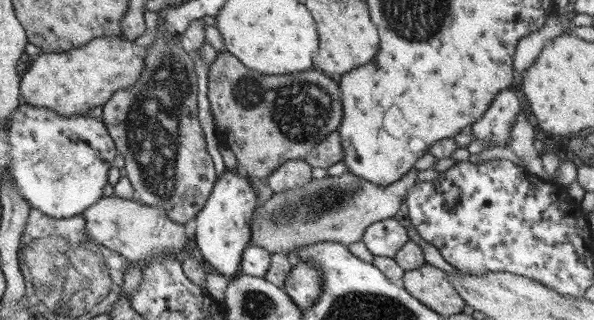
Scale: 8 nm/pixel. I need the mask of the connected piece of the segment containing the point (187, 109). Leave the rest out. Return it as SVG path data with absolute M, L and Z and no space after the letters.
M158 16L154 41L143 44L145 66L137 82L124 89L116 90L103 104L101 121L123 156L125 177L133 189L134 199L147 206L161 207L176 223L185 224L194 220L202 209L216 176L211 157L205 149L205 139L197 122L197 85L192 56L181 48L180 38L169 24Z

